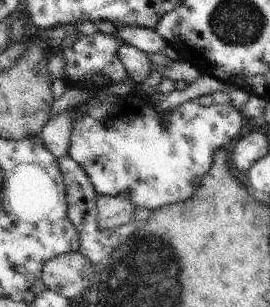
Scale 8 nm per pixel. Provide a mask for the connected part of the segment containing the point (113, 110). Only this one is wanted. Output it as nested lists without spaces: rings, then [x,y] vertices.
[[[94,75],[86,83],[73,85],[79,90],[88,91],[93,96],[76,107],[72,107],[72,135],[68,147],[68,157],[71,157],[88,175],[90,183],[99,194],[112,197],[124,197],[136,207],[146,207],[156,211],[167,205],[182,203],[192,197],[196,189],[196,180],[203,179],[208,173],[213,161],[213,154],[218,149],[230,148],[240,137],[243,115],[228,104],[213,102],[203,107],[196,100],[178,105],[168,121],[160,119],[160,113],[154,109],[150,96],[130,93],[117,95],[105,93],[103,88],[110,84],[108,77]]]

